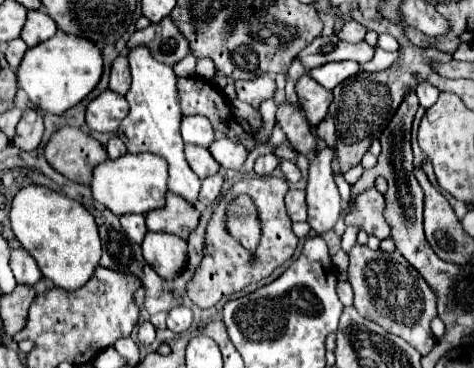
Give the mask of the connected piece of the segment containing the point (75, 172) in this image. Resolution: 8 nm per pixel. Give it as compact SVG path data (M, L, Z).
M61 127L45 145L47 163L77 183L91 183L95 165L107 159L105 147L77 127Z

